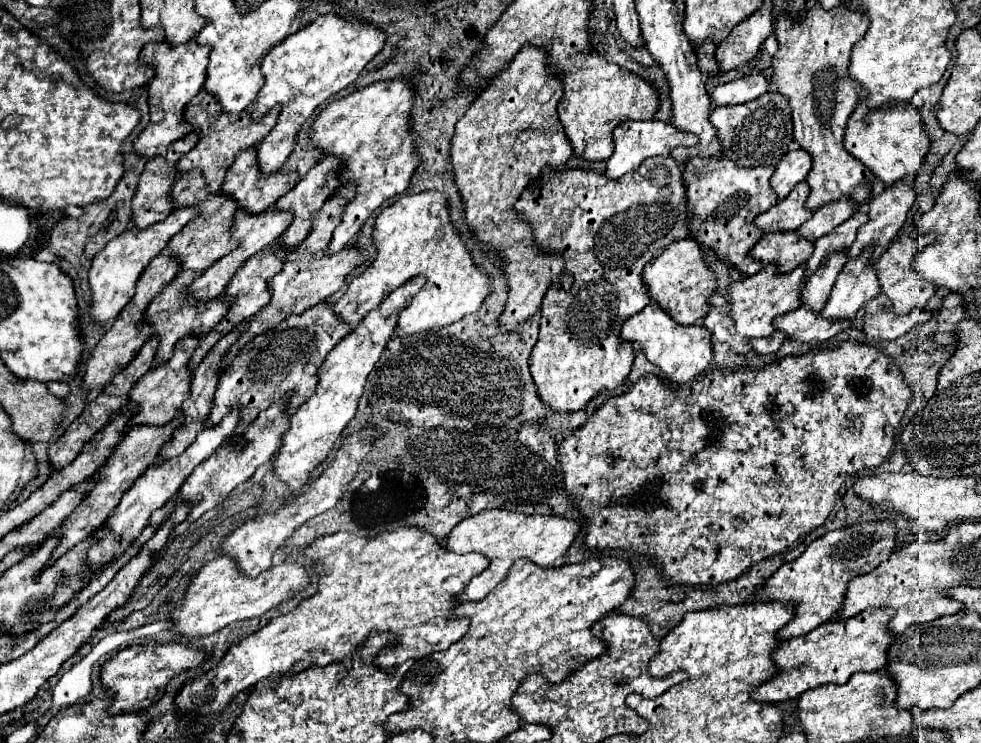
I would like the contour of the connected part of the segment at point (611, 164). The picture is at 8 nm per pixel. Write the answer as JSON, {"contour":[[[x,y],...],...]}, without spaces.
{"contour":[[[628,121],[628,123],[622,123],[616,127],[614,131],[614,155],[608,159],[608,165],[606,165],[606,175],[610,179],[618,179],[622,177],[624,173],[628,171],[634,171],[640,167],[640,163],[648,157],[654,157],[654,155],[670,155],[670,151],[674,147],[692,147],[696,145],[698,137],[688,133],[688,131],[680,131],[676,129],[676,125],[672,123],[664,123],[664,121]]]}

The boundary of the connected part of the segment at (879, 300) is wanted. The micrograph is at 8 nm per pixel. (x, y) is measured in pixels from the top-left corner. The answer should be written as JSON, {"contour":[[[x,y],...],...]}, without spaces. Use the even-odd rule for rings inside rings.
{"contour":[[[878,293],[878,297],[874,297],[872,303],[866,303],[856,315],[866,335],[870,339],[882,341],[896,339],[910,331],[912,327],[928,321],[930,317],[932,317],[930,309],[912,309],[906,315],[896,315],[892,309],[892,301],[884,293]]]}

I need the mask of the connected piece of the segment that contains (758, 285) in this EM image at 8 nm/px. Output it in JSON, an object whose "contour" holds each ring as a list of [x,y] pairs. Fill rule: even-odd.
{"contour":[[[766,265],[760,273],[746,277],[738,283],[730,285],[730,307],[732,319],[736,321],[736,331],[742,337],[770,337],[772,335],[772,321],[792,309],[800,307],[800,289],[806,285],[806,265],[796,267],[792,273],[784,273],[784,277],[776,277],[776,269]]]}

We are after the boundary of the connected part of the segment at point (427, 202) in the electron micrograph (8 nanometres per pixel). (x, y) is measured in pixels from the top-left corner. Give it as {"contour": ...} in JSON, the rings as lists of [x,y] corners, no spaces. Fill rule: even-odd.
{"contour":[[[424,191],[400,197],[378,215],[372,237],[378,249],[374,263],[352,279],[344,297],[334,305],[336,315],[352,329],[370,309],[376,309],[392,289],[416,275],[424,275],[428,281],[410,301],[408,309],[400,313],[398,329],[394,333],[398,337],[452,325],[464,315],[476,313],[482,301],[492,293],[492,277],[474,265],[460,231],[450,223],[450,207],[444,193]]]}

